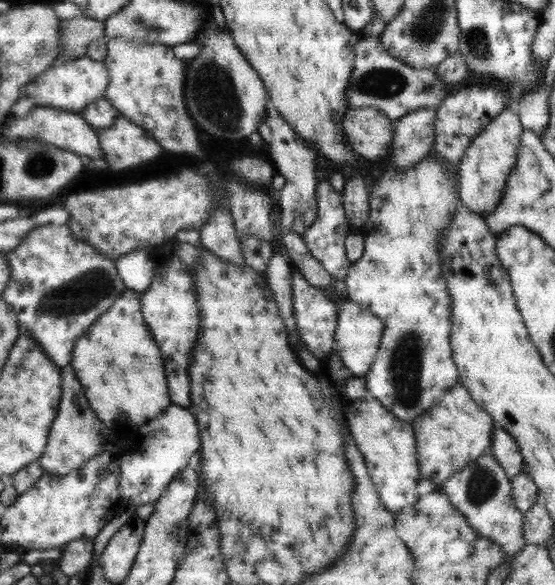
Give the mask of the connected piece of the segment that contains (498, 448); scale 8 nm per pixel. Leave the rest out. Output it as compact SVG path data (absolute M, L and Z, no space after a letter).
M495 426L492 433L492 446L490 453L494 460L505 470L508 479L512 480L517 474L523 472L522 454L515 440L499 426Z

